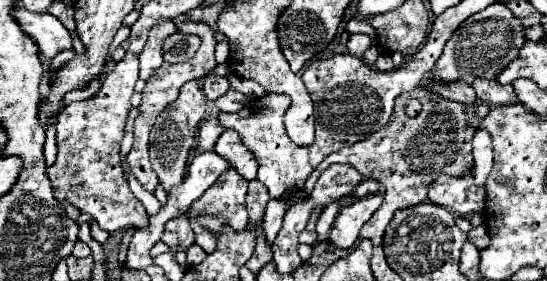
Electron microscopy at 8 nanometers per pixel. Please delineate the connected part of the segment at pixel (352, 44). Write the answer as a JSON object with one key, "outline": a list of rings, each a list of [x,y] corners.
{"outline":[[[364,33],[350,35],[350,39],[348,39],[348,51],[352,55],[358,55],[358,57],[362,57],[364,51],[370,49],[370,45],[372,45],[372,39],[368,35],[364,35]]]}

